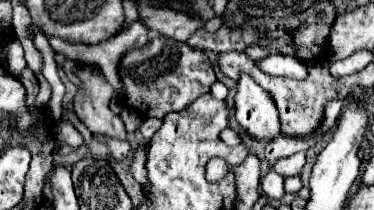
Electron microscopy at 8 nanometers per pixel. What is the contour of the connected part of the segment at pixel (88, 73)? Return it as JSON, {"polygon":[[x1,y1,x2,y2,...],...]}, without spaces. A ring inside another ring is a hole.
{"polygon":[[92,66,76,68,82,86,74,98,74,110,80,122,96,136,106,136,114,140,126,140,126,128,118,114,114,114,108,106,114,96,112,86,106,82,104,74,92,70]]}

